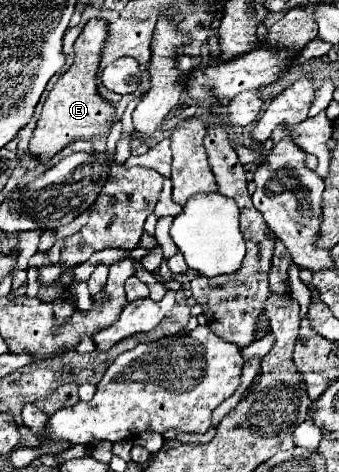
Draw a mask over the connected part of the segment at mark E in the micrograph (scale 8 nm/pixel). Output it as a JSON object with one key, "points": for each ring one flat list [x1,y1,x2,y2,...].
{"points":[[91,19,79,39,75,41,75,61,73,65,57,79,55,87,49,91,33,137,29,141,29,153,35,159,47,161,57,155,63,147,79,139,95,139,107,135,115,123,115,111,109,101,97,93,97,65,101,57,101,47,107,37,107,23,103,19]]}

